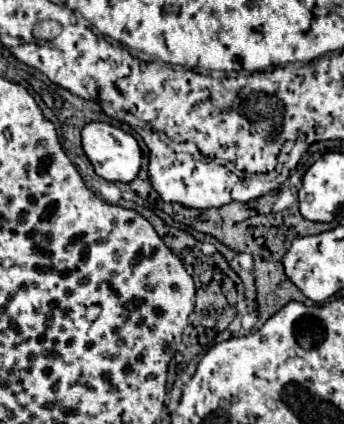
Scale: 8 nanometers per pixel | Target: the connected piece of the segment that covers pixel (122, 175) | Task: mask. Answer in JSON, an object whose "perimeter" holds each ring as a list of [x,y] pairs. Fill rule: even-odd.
{"perimeter":[[[90,122],[82,128],[80,136],[82,136],[84,154],[92,162],[98,176],[102,176],[108,182],[124,182],[124,184],[136,178],[140,170],[140,162],[142,162],[142,150],[132,134],[106,122]]]}

